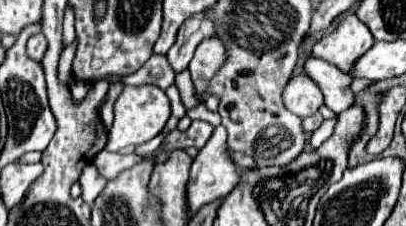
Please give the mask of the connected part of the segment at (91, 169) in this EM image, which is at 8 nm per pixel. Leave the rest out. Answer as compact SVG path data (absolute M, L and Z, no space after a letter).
M91 163L91 165L87 165L83 169L83 175L81 175L79 183L81 183L81 189L83 189L81 191L83 201L85 203L93 203L101 195L101 191L103 191L103 187L105 187L107 181L97 173L97 167Z

